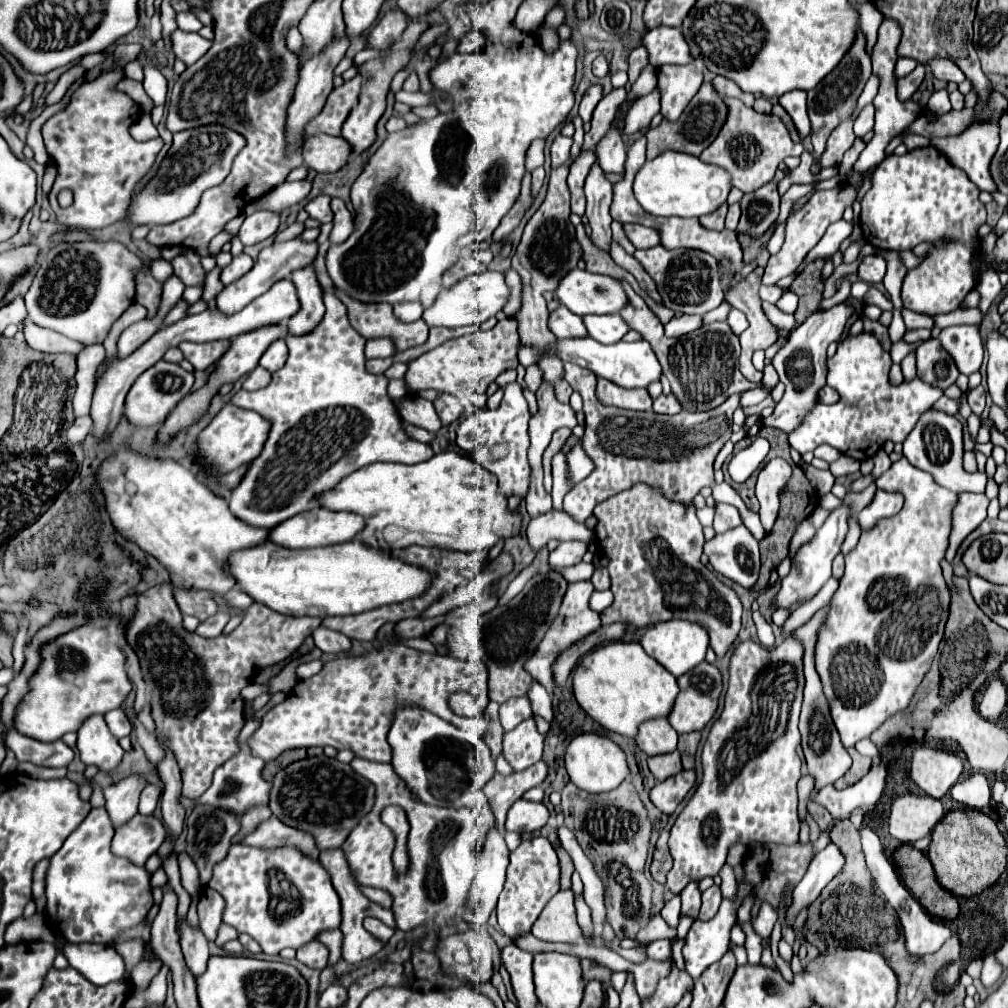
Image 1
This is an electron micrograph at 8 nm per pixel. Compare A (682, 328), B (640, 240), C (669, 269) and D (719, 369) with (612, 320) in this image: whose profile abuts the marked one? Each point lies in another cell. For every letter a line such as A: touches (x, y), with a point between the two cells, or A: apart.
A: apart
B: apart
C: apart
D: touches (624, 321)

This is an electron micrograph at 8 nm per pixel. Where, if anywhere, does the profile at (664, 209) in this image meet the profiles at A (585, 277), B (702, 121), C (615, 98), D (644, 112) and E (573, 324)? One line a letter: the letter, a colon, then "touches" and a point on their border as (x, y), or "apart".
A: apart
B: touches (673, 150)
C: apart
D: apart
E: apart

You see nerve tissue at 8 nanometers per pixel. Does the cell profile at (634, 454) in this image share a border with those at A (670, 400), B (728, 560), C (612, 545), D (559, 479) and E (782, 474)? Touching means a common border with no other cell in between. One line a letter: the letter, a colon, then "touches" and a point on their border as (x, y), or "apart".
A: touches (665, 413)
B: touches (750, 532)
C: touches (646, 486)
D: touches (564, 497)
E: touches (760, 522)

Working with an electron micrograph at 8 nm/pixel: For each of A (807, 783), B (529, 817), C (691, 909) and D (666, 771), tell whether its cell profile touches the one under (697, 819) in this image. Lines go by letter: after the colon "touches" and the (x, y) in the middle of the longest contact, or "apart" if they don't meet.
A: touches (797, 799)
B: apart
C: touches (686, 884)
D: apart

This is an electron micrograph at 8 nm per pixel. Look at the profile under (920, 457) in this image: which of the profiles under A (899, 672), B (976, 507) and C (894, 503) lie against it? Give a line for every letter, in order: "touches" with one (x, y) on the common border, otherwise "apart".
A: touches (931, 475)
B: touches (971, 491)
C: apart

